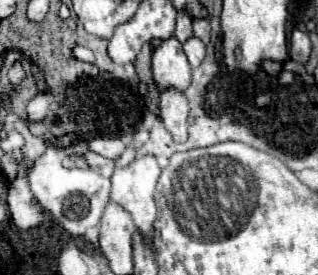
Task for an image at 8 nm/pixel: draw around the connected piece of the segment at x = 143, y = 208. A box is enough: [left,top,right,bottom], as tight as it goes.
[110,155,160,247]

